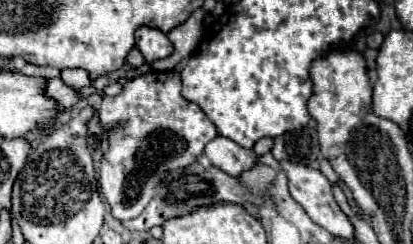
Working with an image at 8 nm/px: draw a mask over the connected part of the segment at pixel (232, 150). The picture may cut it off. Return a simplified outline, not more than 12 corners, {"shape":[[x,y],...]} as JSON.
{"shape":[[215,136],[205,154],[215,166],[233,176],[257,160],[225,136]]}

